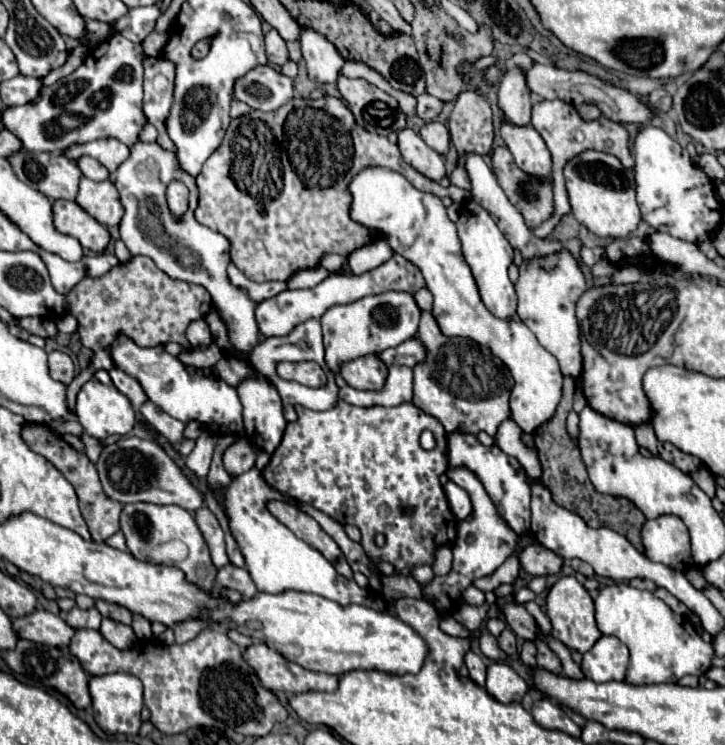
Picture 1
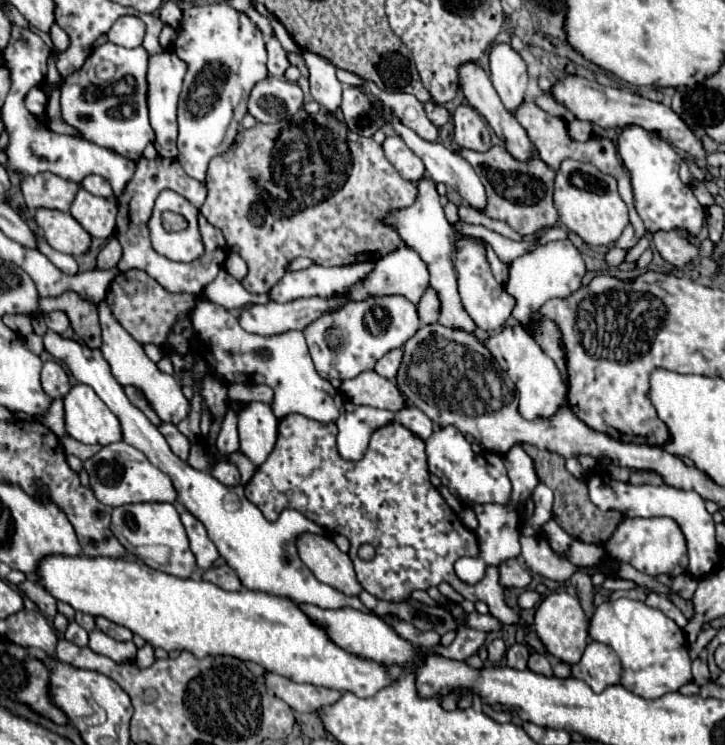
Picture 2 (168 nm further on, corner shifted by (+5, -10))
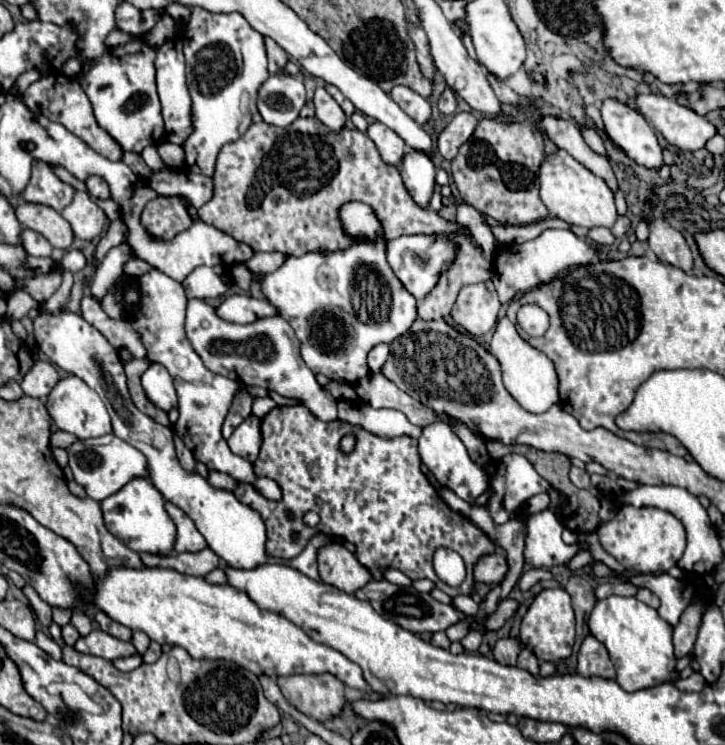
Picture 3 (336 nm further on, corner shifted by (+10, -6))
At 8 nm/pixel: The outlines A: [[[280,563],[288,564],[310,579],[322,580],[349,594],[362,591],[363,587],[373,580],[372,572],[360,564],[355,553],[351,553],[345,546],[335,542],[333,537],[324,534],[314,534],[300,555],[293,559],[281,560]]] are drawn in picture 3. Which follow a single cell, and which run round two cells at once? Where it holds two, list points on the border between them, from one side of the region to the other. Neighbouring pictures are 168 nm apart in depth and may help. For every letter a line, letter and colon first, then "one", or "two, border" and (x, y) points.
A: two, border (334, 541), (325, 545), (318, 552), (317, 568), (318, 576), (321, 579)

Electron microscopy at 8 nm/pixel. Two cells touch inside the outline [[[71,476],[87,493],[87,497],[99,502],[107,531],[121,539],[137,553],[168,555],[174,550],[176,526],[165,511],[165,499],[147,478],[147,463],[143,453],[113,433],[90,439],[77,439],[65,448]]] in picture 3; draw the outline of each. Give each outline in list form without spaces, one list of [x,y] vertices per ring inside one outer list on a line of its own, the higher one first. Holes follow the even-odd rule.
[[[113,433],[90,439],[77,439],[65,448],[71,476],[96,502],[119,491],[134,477],[147,478],[147,463],[143,453]]]
[[[134,477],[119,491],[99,502],[107,531],[137,553],[168,555],[174,550],[176,526],[165,511],[165,499],[145,477]]]

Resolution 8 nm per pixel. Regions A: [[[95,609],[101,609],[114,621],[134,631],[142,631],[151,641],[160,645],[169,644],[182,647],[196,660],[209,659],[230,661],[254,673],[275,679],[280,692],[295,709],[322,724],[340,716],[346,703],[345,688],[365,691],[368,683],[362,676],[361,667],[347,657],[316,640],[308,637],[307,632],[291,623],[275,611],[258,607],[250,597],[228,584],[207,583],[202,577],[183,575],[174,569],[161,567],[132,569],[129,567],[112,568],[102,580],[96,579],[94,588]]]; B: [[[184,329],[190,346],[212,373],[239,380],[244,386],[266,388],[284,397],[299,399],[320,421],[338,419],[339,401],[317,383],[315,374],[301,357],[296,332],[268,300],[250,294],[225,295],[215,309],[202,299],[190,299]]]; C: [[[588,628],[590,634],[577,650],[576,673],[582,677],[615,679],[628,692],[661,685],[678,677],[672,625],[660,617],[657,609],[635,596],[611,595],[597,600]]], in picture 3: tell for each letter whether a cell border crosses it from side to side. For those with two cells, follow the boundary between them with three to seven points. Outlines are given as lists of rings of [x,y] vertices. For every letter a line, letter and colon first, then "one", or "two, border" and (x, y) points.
A: two, border (275, 679), (295, 673), (330, 672), (346, 687)
B: two, border (215, 309), (215, 312), (225, 320), (242, 324), (252, 322), (261, 316), (278, 314)
C: two, border (590, 634), (605, 647), (615, 670), (615, 678)

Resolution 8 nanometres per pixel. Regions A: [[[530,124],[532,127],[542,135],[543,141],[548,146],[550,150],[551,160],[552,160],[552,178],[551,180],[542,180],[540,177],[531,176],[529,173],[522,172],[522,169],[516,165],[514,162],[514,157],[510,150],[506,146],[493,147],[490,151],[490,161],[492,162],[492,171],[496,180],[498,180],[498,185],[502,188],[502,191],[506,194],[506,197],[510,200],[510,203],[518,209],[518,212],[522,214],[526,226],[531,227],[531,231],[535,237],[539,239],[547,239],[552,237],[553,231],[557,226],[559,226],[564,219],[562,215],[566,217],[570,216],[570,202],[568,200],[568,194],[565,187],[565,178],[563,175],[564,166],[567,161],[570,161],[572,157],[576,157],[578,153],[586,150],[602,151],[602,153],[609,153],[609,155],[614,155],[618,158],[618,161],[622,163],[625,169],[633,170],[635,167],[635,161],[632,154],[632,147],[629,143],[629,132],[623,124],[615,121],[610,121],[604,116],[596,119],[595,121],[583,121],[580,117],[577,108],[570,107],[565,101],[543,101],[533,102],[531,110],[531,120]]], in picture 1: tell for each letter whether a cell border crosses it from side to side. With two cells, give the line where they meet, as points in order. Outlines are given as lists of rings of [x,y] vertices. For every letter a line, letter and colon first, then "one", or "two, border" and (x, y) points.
A: two, border (551, 180), (553, 212), (546, 220), (531, 228)

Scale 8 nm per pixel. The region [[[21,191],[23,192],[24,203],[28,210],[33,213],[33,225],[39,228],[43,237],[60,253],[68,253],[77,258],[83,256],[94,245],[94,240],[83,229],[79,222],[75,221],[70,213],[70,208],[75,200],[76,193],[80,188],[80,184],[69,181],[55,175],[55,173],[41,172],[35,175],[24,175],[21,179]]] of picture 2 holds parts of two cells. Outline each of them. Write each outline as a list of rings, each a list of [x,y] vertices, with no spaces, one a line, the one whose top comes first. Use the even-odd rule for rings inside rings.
[[[50,172],[24,175],[20,183],[24,203],[31,213],[40,208],[70,212],[80,188],[80,184]]]
[[[36,209],[33,213],[33,225],[39,228],[53,249],[73,255],[75,258],[85,255],[94,245],[91,235],[75,221],[70,212]]]

